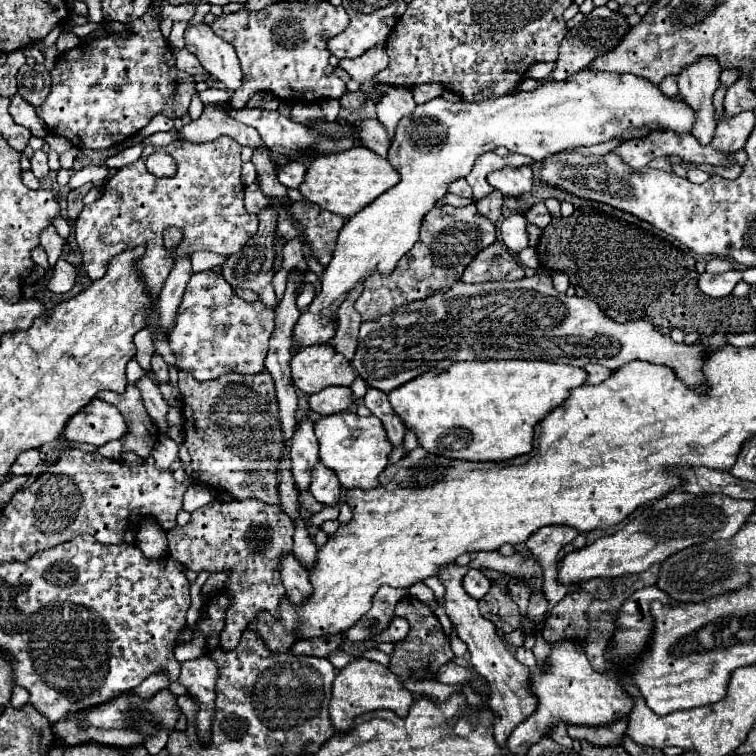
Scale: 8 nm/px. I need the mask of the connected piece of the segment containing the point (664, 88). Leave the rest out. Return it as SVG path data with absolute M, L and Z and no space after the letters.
M667 76L667 78L659 84L659 90L661 90L667 98L675 98L675 96L677 96L677 80L675 80L675 76Z

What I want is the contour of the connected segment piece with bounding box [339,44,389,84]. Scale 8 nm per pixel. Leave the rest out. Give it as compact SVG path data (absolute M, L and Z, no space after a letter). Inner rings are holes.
M373 46L371 50L367 50L365 54L361 54L359 58L355 58L355 60L341 60L339 62L339 66L353 78L353 80L357 80L357 82L369 82L369 80L373 80L373 76L379 72L379 70L383 70L383 68L387 68L387 64L389 64L389 56L387 56L387 52L385 52L385 46Z

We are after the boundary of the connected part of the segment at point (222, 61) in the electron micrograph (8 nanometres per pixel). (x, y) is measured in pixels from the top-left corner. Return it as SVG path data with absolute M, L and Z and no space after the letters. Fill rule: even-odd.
M205 22L191 24L185 30L185 48L197 56L201 66L225 88L237 90L243 84L239 58L231 44L223 42Z

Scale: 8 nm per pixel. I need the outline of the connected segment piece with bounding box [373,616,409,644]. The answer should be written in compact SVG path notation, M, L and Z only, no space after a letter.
M395 616L391 620L391 626L387 626L387 630L383 630L383 634L379 634L379 638L373 638L373 642L399 642L407 636L409 632L409 624L405 618L399 618Z

